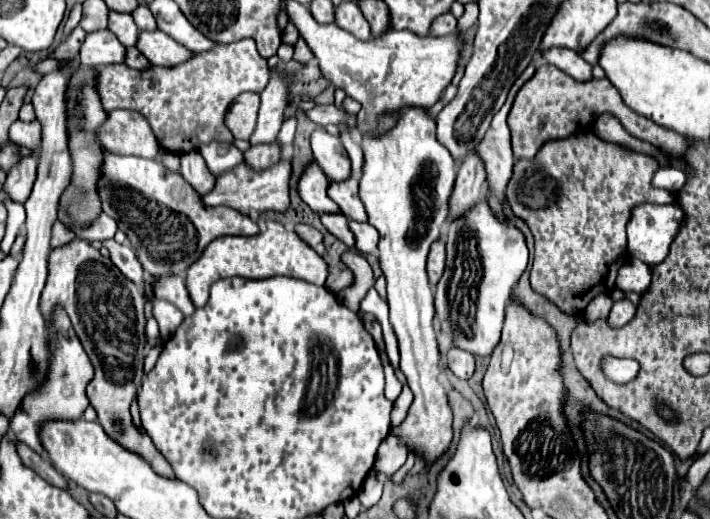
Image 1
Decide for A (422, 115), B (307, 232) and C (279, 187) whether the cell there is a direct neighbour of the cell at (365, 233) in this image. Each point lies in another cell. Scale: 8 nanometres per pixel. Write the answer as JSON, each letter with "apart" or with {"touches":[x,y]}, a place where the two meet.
{"A":{"touches":[378,234]},"B":"apart","C":"apart"}

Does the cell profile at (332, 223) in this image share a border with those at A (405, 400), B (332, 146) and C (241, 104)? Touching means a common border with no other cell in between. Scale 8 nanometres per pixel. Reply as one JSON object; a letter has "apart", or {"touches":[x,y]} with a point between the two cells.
{"A":"apart","B":"apart","C":"apart"}

